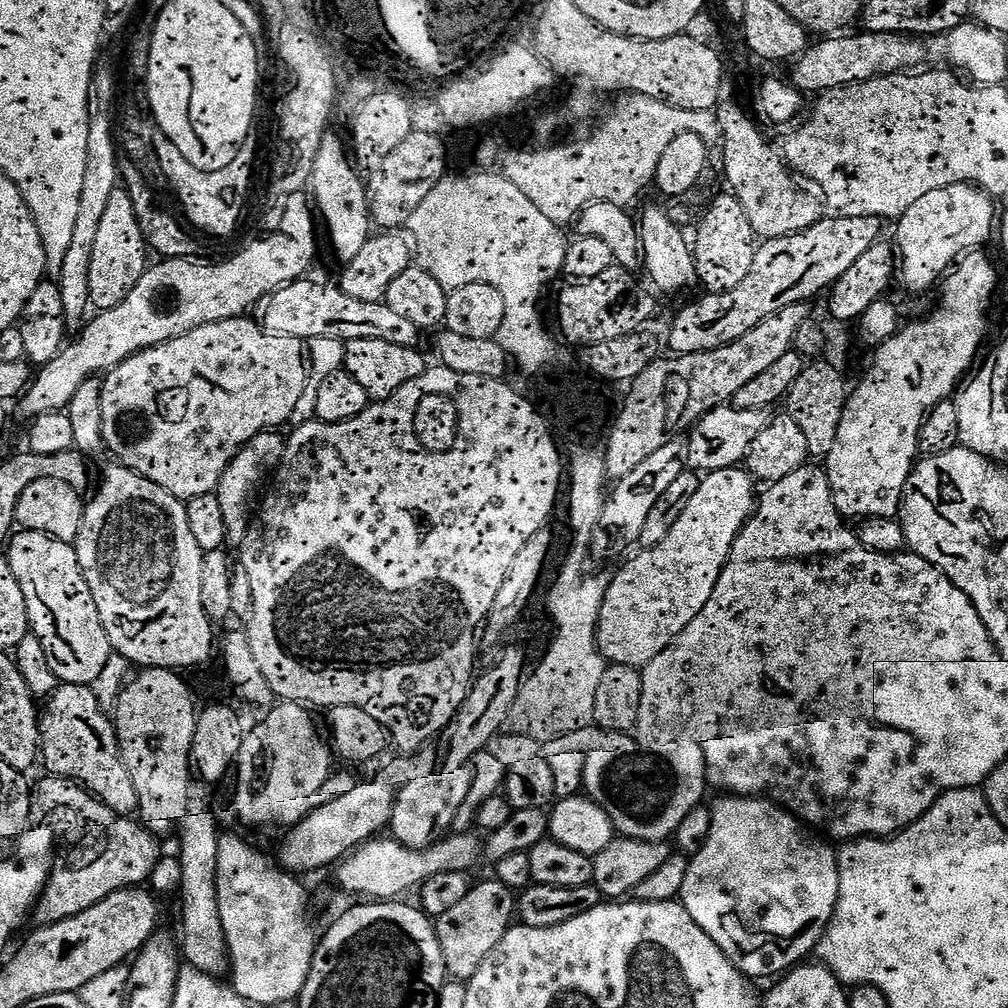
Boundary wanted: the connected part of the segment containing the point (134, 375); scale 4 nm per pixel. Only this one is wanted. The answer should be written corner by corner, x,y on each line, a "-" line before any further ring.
250,318
235,320
219,320
214,324
207,324
187,332
185,336
174,338
165,344
148,348
138,352
128,360
124,360
111,372
103,377
100,397
102,398
102,434
104,435
105,449
113,452
115,459
124,467
134,470
139,476
146,477
150,482
162,486
170,494
179,496
181,501
187,502
194,496
215,493
221,487
225,473
232,468
234,461
257,438
265,435
269,430
280,430
283,424
287,425
296,408
305,403
304,391
308,388
310,379
309,357
306,355
305,341
293,336
273,336
265,332
263,327

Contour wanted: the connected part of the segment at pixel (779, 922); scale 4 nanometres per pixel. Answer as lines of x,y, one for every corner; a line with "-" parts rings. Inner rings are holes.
735,794
725,797
711,805
712,828
691,857
678,900
696,925
722,949
737,973
779,977
807,961
811,957
808,955
819,949
834,918
836,903
840,901
838,852
831,848
831,843
823,844
807,836
805,825
775,802

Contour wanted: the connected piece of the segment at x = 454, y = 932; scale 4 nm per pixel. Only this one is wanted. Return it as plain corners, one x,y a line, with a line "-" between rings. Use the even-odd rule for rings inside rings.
499,879
490,881
469,889
466,898
456,903
435,921
436,933
442,946
444,967
452,972
461,982
471,980
474,973
480,969
484,960
502,942
511,922
510,916
515,915
518,906
517,895

